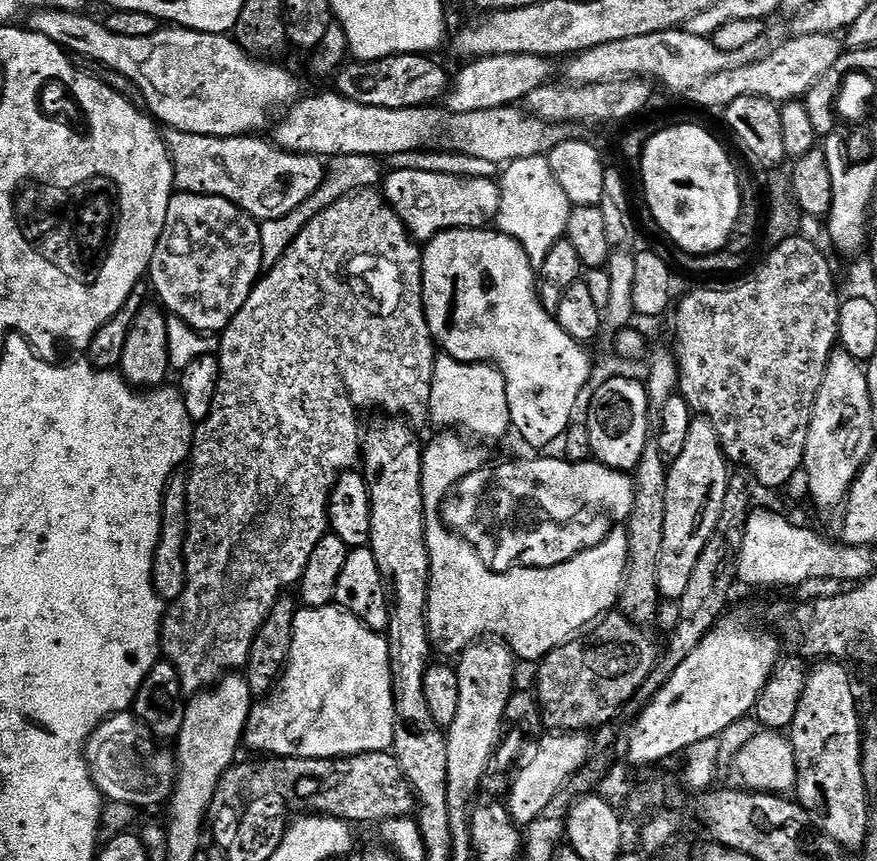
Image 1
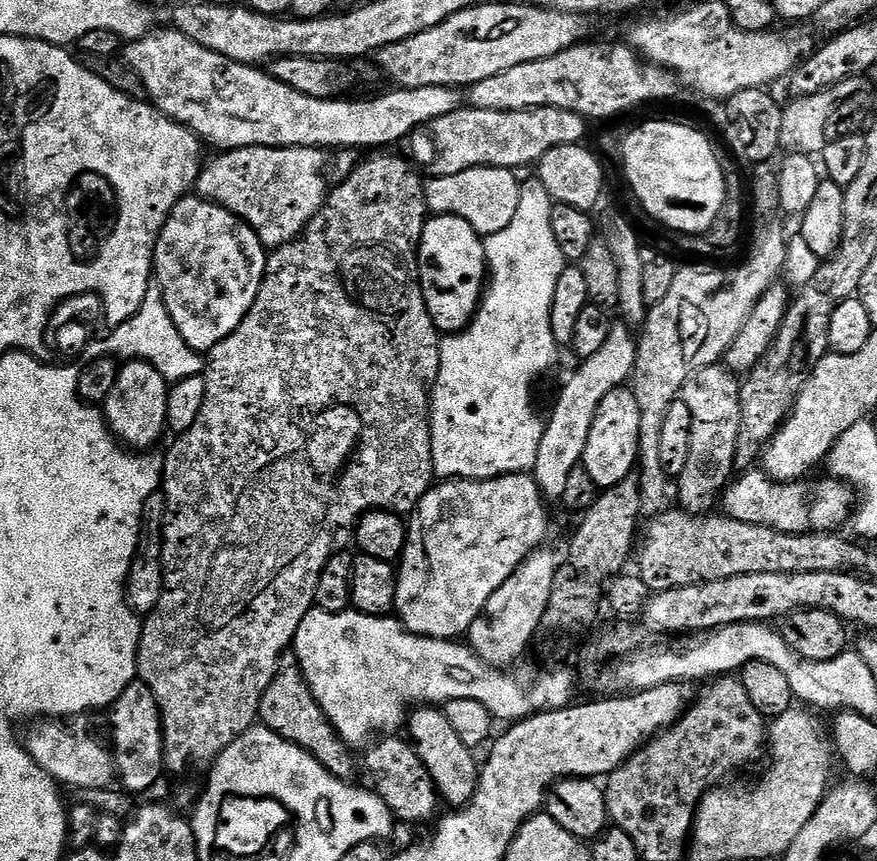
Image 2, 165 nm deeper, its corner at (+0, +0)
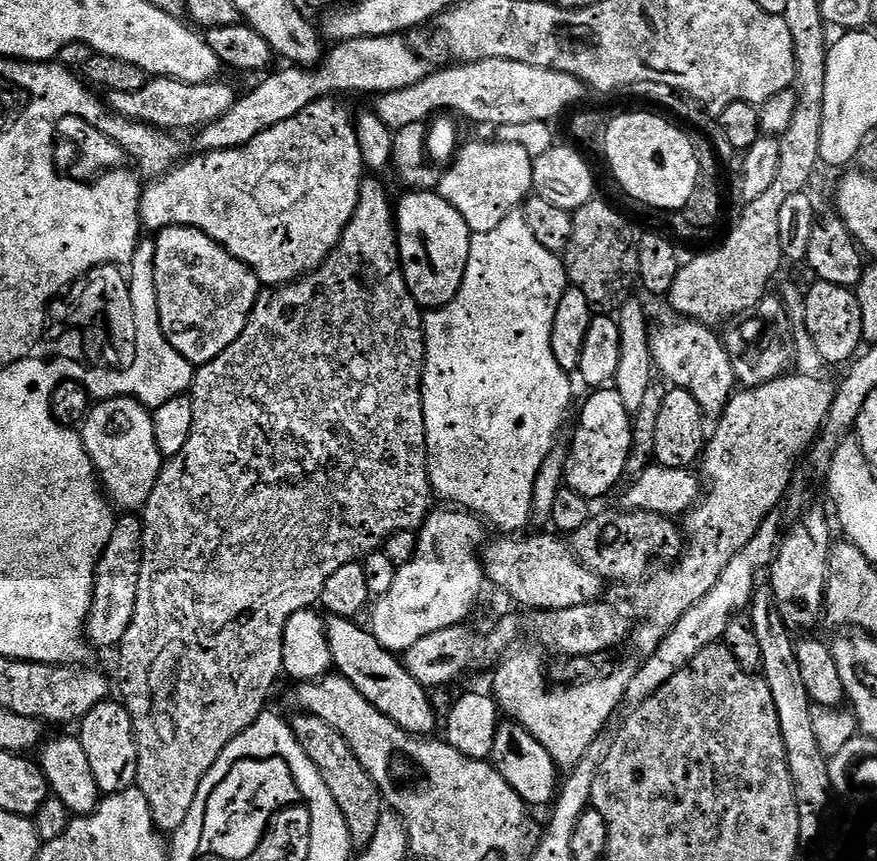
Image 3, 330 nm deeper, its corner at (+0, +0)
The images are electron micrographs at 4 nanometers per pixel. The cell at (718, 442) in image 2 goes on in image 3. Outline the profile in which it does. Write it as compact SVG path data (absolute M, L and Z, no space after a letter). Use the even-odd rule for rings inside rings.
M691 318L671 319L651 329L650 350L655 371L659 375L661 372L671 387L694 394L705 417L723 416L724 408L732 401L738 388L733 353L724 349L723 342L712 333L715 331L709 325L699 324Z

